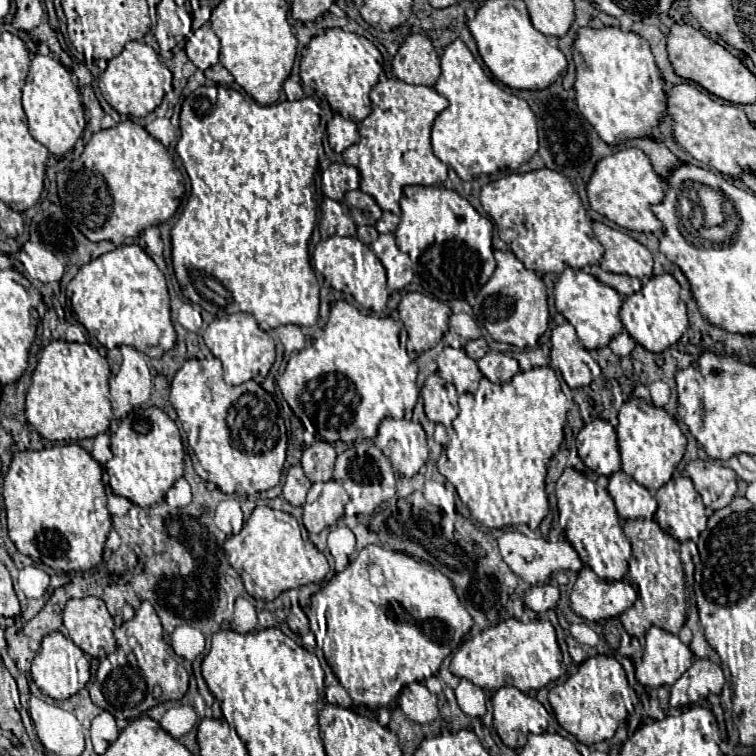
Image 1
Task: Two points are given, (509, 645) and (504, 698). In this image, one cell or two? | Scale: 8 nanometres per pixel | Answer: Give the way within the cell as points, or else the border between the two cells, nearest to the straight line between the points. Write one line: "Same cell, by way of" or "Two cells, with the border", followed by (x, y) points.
Two cells, with the border (495, 692), (501, 689), (501, 687), (506, 687), (507, 685), (514, 685), (514, 687), (520, 689), (523, 693), (534, 694)

